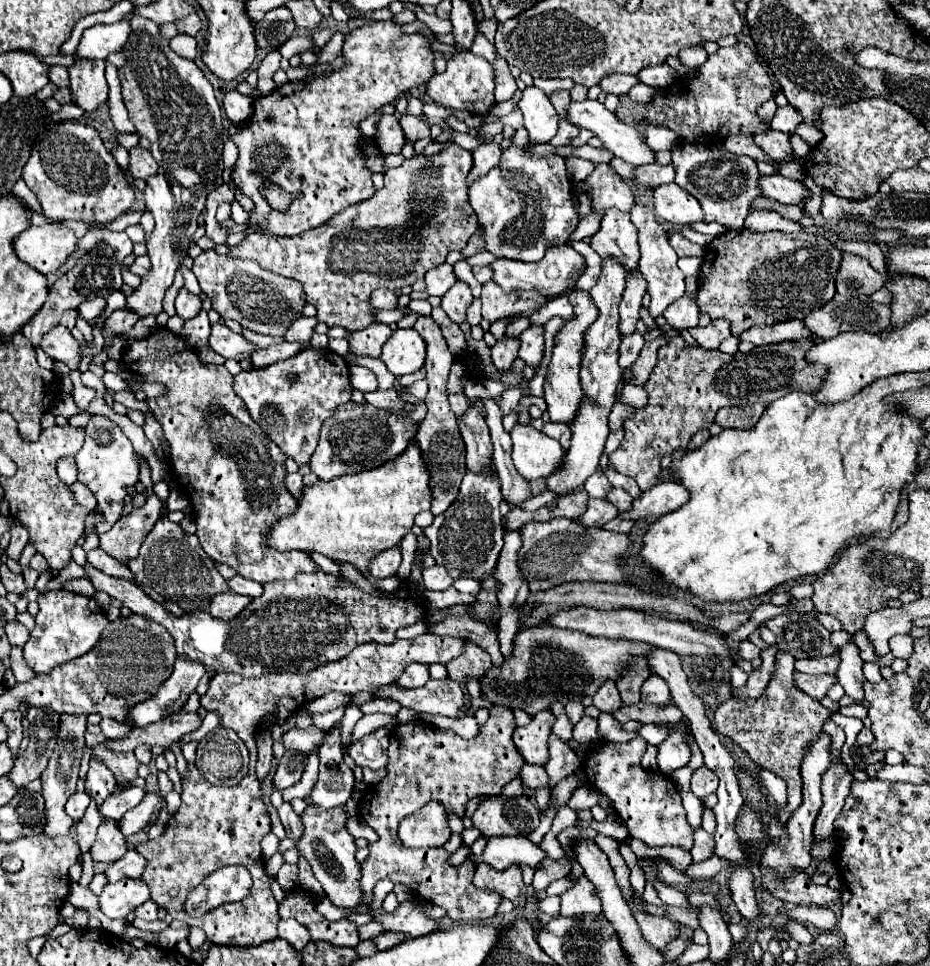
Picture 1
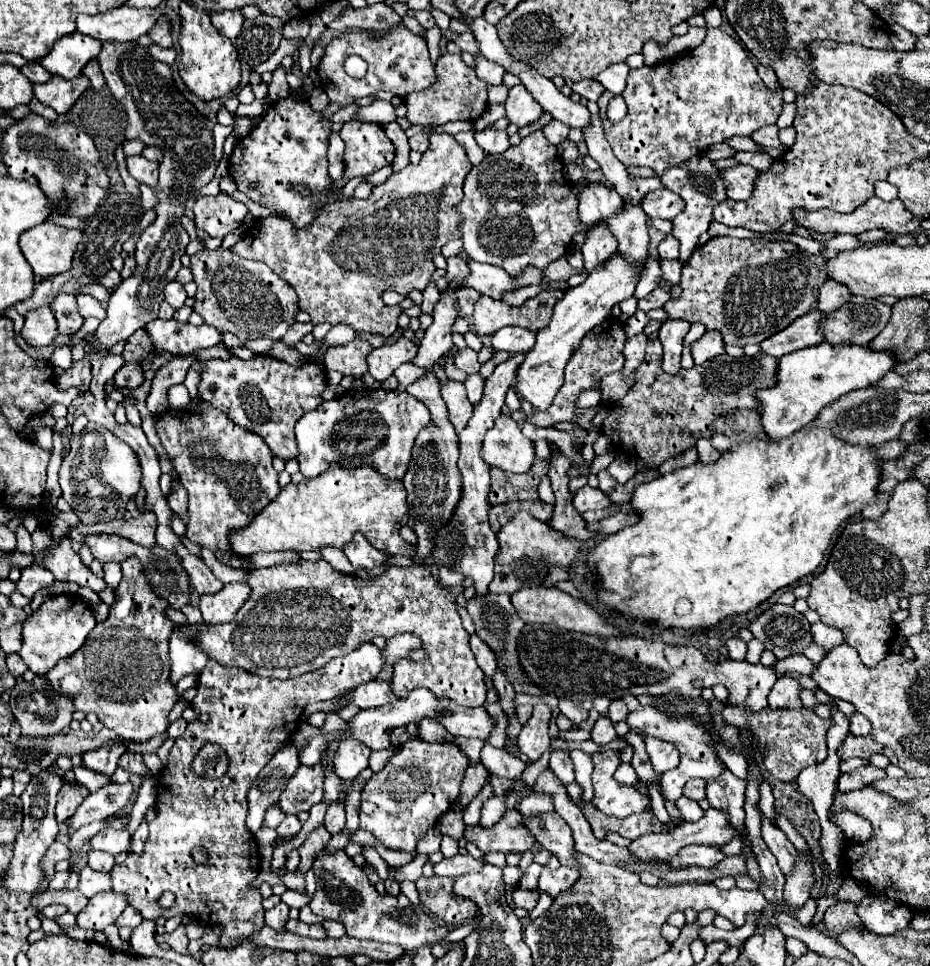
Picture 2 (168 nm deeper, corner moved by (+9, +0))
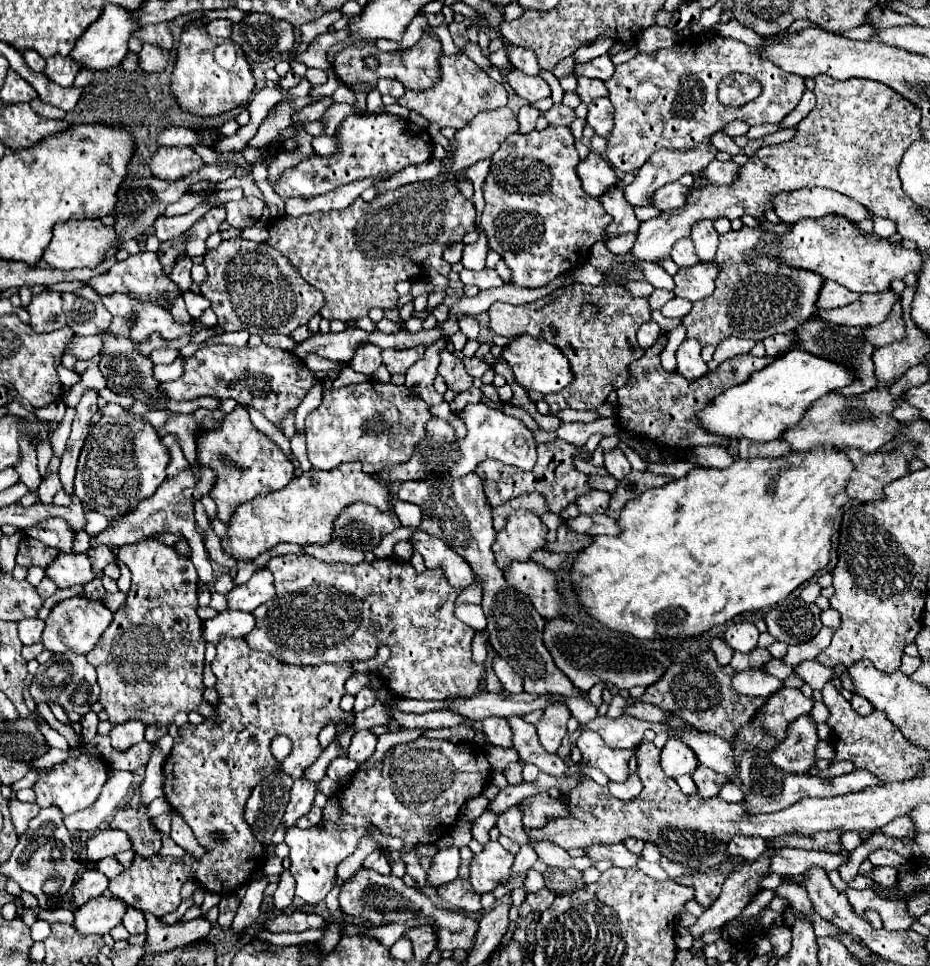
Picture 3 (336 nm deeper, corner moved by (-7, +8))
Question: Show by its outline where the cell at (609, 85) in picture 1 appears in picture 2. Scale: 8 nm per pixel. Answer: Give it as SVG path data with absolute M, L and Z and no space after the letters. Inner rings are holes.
M590 78L590 80L580 80L580 82L576 82L576 84L572 86L572 90L574 90L576 94L580 94L582 98L596 102L596 100L602 96L604 86L598 86L598 82Z

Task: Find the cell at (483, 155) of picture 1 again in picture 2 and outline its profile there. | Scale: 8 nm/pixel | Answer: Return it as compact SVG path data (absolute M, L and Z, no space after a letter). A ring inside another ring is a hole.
M484 130L476 132L476 142L478 146L490 156L490 154L502 154L510 148L508 134L506 130Z

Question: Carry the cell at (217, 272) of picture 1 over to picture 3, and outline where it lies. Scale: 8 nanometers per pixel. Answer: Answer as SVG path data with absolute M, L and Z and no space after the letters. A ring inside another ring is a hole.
M244 238L234 240L222 240L218 248L208 250L204 256L204 266L208 272L208 278L200 284L202 296L206 296L212 302L212 310L218 316L218 326L226 332L234 330L246 330L250 334L290 334L298 326L306 324L314 314L318 314L324 308L324 294L310 286L296 266L288 258L284 258L278 250L268 246L266 242L250 242Z

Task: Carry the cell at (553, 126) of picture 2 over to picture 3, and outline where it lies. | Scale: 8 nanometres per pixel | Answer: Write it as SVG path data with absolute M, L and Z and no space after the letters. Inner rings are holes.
M554 104L548 112L544 112L544 118L552 124L552 126L570 126L576 120L576 114L570 106L564 104Z

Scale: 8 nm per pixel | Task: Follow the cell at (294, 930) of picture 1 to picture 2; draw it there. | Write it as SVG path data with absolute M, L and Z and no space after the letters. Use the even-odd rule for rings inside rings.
M284 902L274 906L272 910L266 910L266 924L276 932L284 932L286 922L288 922L288 906Z

